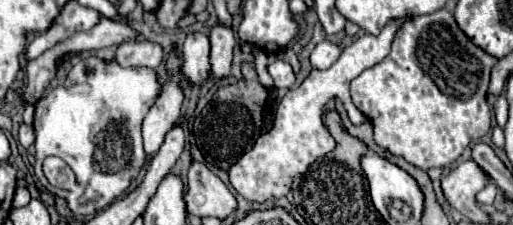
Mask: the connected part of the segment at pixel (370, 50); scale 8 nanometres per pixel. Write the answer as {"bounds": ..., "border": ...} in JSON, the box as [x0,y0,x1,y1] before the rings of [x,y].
{"bounds":[228,18,408,202],"border":[[[408,18],[390,20],[378,36],[374,36],[374,34],[358,36],[348,48],[342,50],[340,58],[328,70],[312,70],[310,76],[298,88],[288,90],[288,94],[282,98],[282,102],[276,110],[276,120],[274,120],[272,130],[262,134],[256,140],[254,148],[250,152],[246,152],[228,172],[230,182],[238,194],[242,194],[246,200],[252,200],[252,202],[266,202],[270,198],[286,196],[290,192],[290,186],[292,186],[296,174],[304,174],[316,158],[326,156],[328,152],[334,150],[336,142],[322,124],[324,106],[330,98],[340,98],[343,101],[348,117],[353,124],[364,123],[364,115],[351,100],[350,82],[356,76],[360,76],[364,70],[376,66],[378,62],[382,62],[388,56],[390,44],[406,20]]]}

